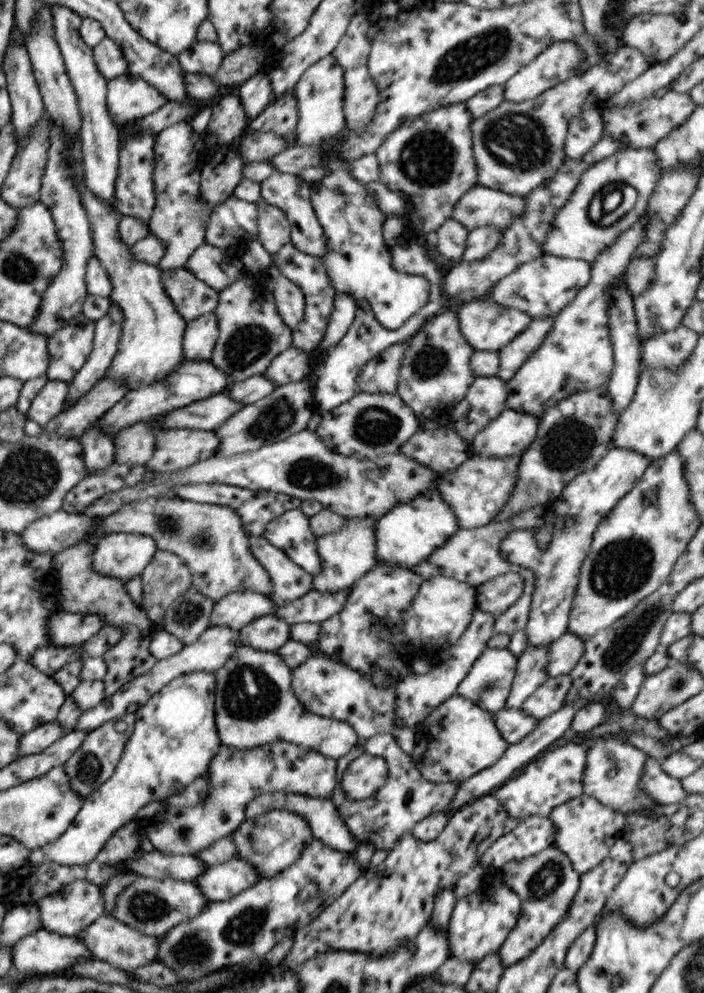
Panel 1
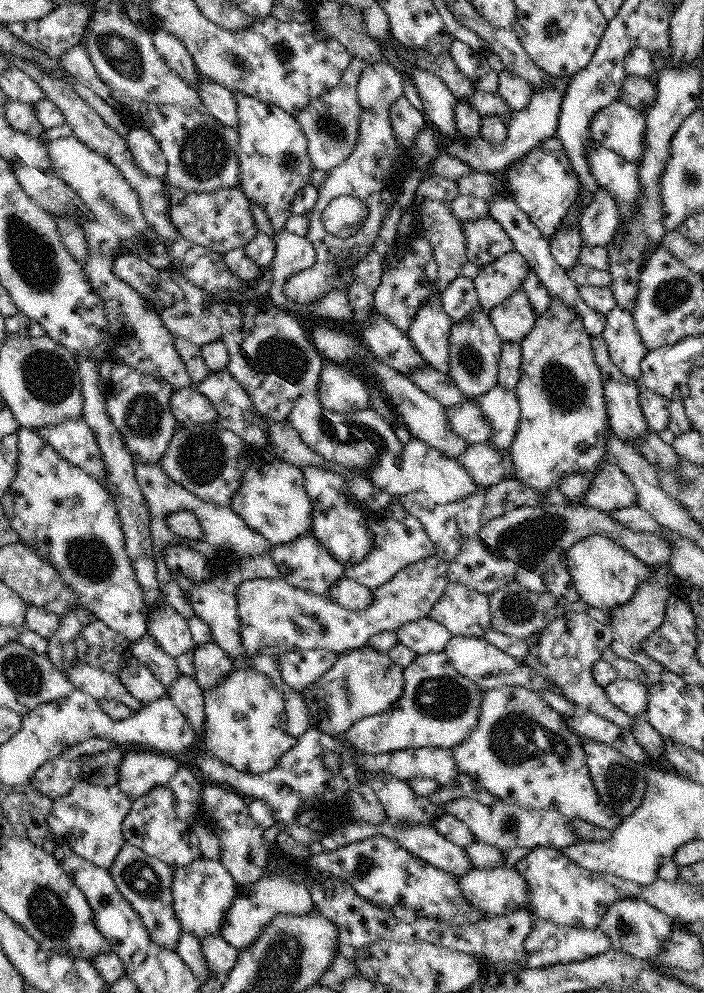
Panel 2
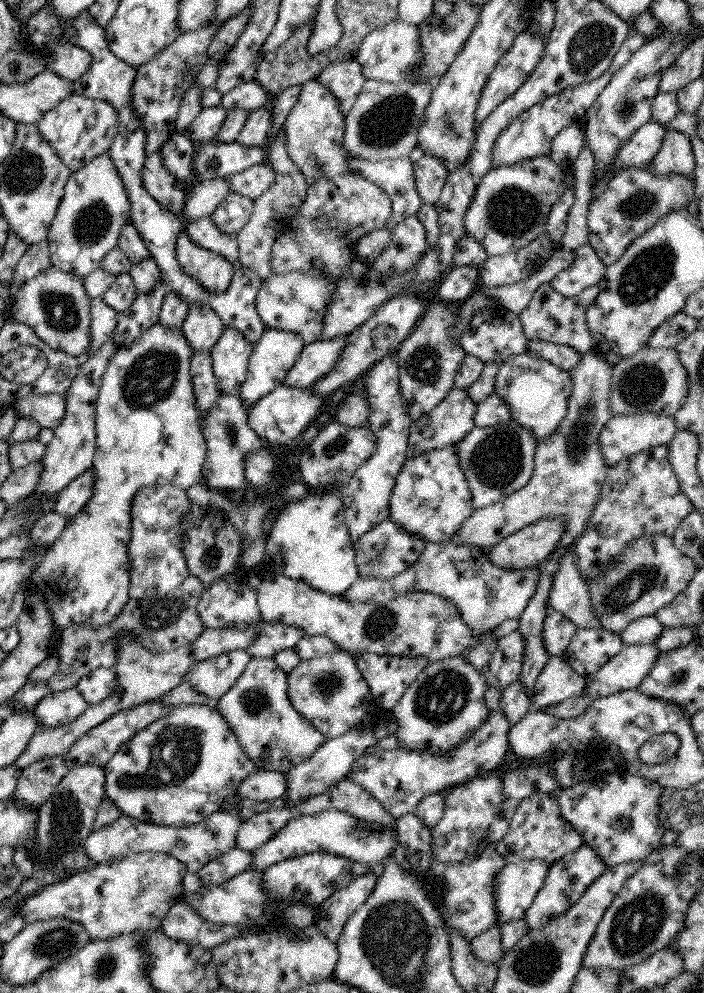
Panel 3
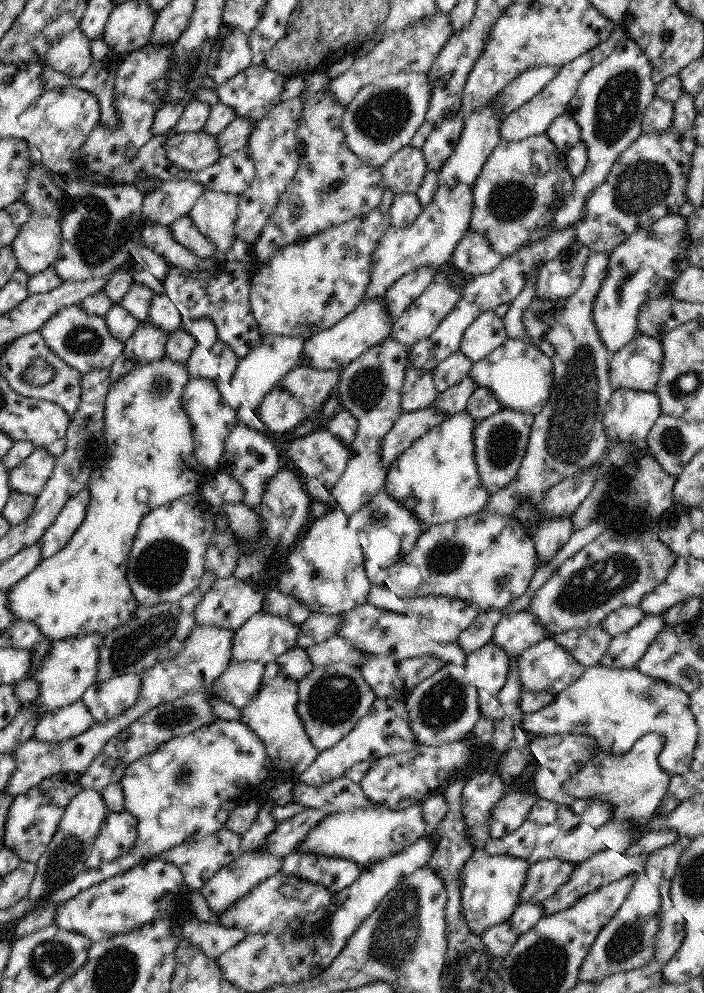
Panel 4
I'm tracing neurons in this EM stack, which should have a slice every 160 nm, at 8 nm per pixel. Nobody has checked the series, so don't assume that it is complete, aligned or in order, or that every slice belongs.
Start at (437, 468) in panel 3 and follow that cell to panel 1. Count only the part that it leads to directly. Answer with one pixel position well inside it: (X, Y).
(403, 538)

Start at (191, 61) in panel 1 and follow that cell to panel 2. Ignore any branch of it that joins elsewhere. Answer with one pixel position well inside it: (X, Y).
(515, 91)

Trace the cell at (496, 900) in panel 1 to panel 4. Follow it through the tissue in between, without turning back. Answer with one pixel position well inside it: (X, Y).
(544, 878)

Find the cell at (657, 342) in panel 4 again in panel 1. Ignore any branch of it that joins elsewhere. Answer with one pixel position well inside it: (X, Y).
(667, 406)

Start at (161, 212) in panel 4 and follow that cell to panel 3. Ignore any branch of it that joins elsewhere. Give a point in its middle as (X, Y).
(203, 200)

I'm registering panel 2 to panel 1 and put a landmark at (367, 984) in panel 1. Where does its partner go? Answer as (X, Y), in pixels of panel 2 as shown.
(330, 974)

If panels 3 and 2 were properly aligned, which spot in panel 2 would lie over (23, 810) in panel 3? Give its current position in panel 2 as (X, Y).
(671, 803)

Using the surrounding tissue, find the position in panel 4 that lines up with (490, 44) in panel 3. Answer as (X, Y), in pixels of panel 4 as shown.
(483, 35)

